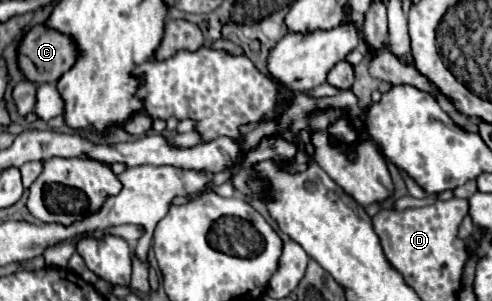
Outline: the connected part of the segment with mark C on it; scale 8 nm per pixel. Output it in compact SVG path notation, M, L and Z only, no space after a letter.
M34 26L20 44L20 68L28 80L36 84L58 82L78 58L76 44L70 36L48 28Z

